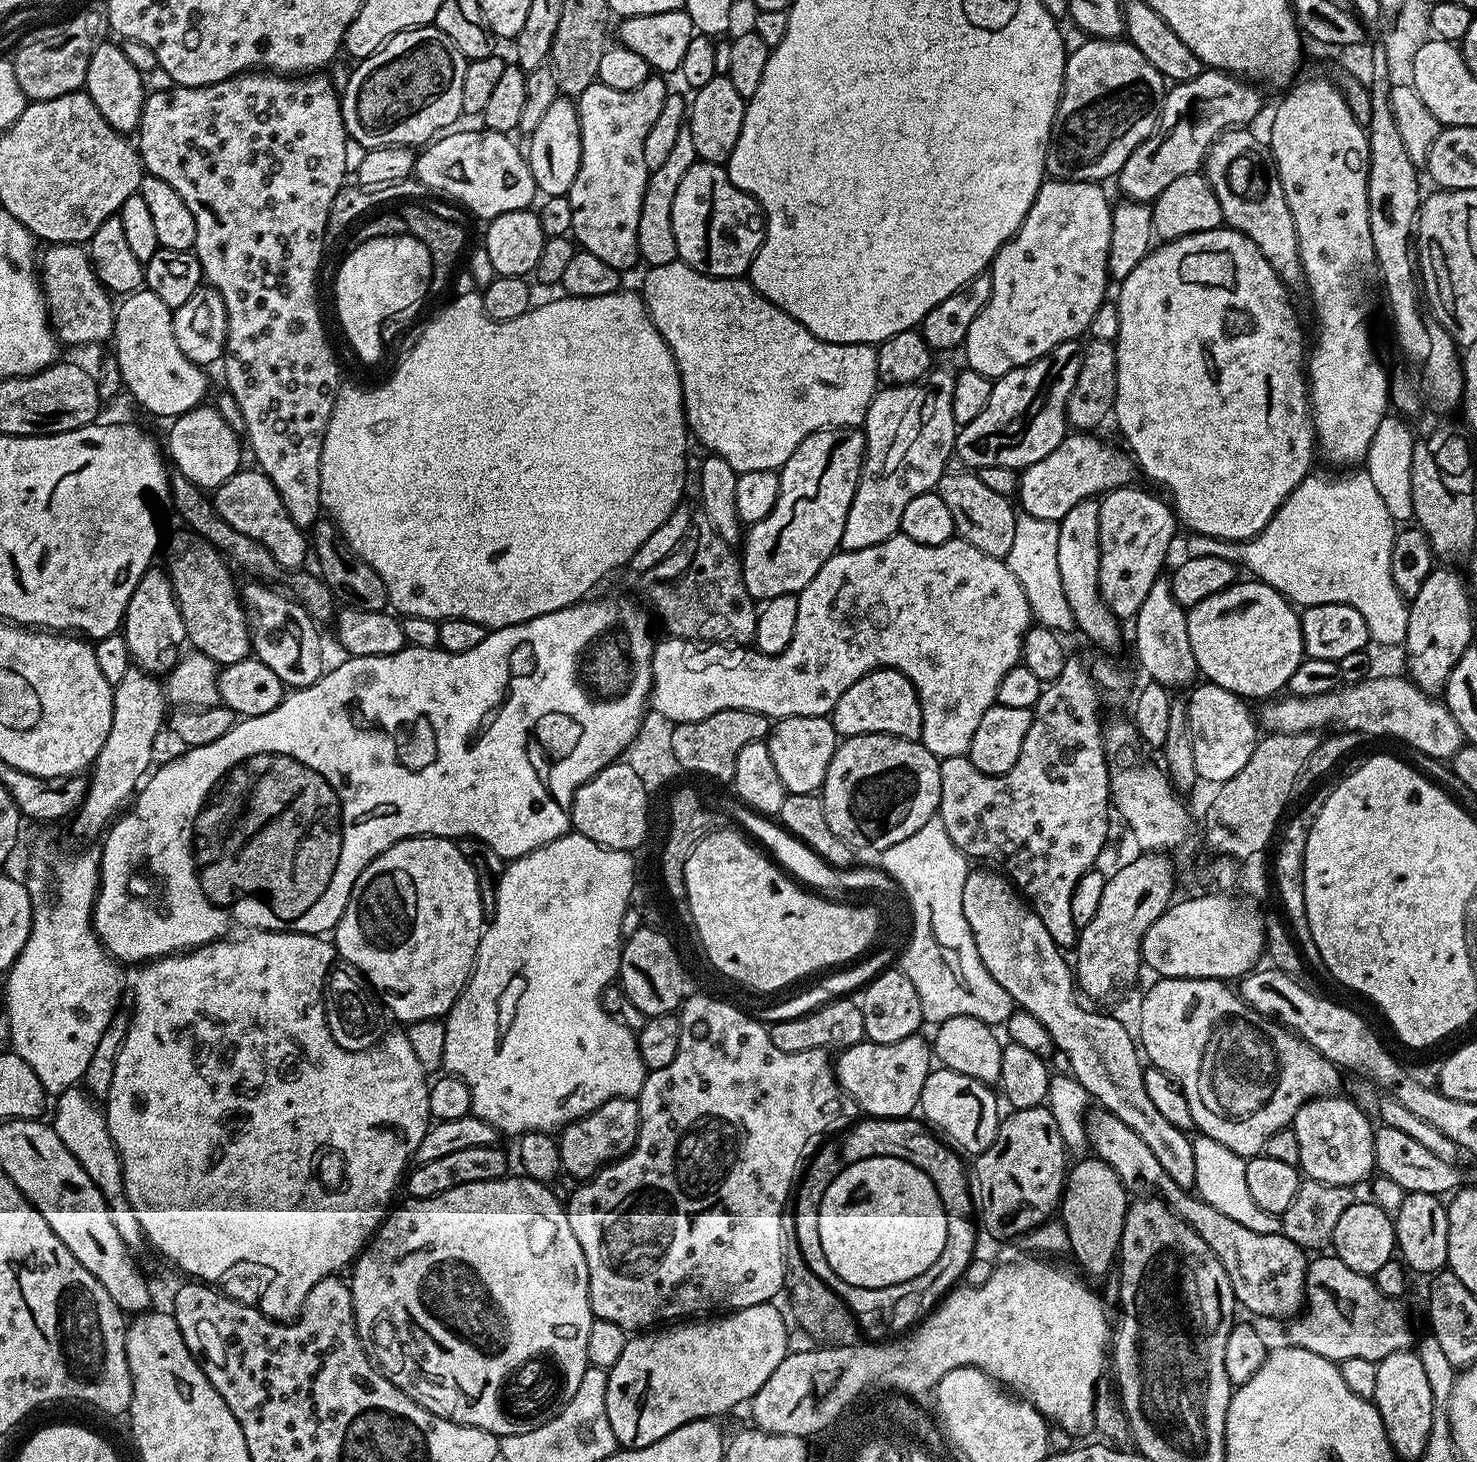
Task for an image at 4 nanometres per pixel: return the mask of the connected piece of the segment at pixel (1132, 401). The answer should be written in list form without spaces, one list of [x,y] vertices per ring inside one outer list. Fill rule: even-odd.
[[[1227,226],[1206,230],[1198,234],[1190,234],[1189,236],[1183,236],[1177,240],[1169,240],[1153,247],[1148,256],[1142,258],[1142,262],[1138,262],[1138,266],[1134,266],[1134,270],[1130,270],[1128,277],[1125,280],[1119,281],[1118,288],[1120,288],[1120,297],[1115,297],[1114,300],[1118,310],[1118,334],[1114,341],[1116,353],[1118,354],[1118,390],[1116,391],[1114,421],[1116,420],[1121,434],[1124,435],[1125,442],[1128,443],[1126,445],[1127,451],[1134,457],[1135,463],[1143,475],[1145,472],[1154,483],[1161,484],[1172,495],[1172,500],[1170,499],[1171,507],[1174,509],[1179,523],[1183,527],[1185,524],[1190,531],[1197,532],[1200,536],[1209,536],[1212,540],[1236,540],[1235,542],[1253,540],[1270,522],[1270,518],[1274,518],[1274,514],[1280,509],[1282,502],[1286,502],[1286,498],[1290,493],[1313,471],[1312,455],[1315,457],[1318,452],[1316,430],[1310,407],[1310,384],[1306,379],[1306,344],[1304,348],[1304,332],[1300,329],[1300,320],[1296,317],[1295,306],[1292,305],[1294,303],[1293,297],[1278,278],[1278,274],[1274,274],[1274,270],[1270,270],[1270,262],[1266,262],[1266,258],[1262,258],[1262,250],[1258,250],[1258,246],[1254,246],[1254,242],[1250,242],[1250,238],[1246,238],[1241,232],[1235,232],[1233,228]]]

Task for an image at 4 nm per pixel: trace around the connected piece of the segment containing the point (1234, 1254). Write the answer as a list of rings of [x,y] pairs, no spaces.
[[[1096,1106],[1084,1117],[1084,1134],[1087,1145],[1093,1148],[1095,1155],[1109,1164],[1118,1174],[1124,1191],[1136,1198],[1159,1198],[1168,1205],[1174,1215],[1186,1221],[1210,1246],[1210,1250],[1222,1262],[1222,1270],[1226,1270],[1226,1278],[1230,1278],[1230,1286],[1236,1295],[1237,1305],[1256,1316],[1288,1316],[1291,1317],[1303,1305],[1304,1283],[1308,1277],[1310,1263],[1305,1249],[1299,1248],[1290,1238],[1280,1232],[1274,1234],[1254,1234],[1254,1230],[1246,1230],[1234,1218],[1226,1218],[1226,1214],[1218,1214],[1199,1195],[1189,1189],[1178,1186],[1166,1170],[1162,1170],[1162,1162],[1154,1158],[1154,1153],[1146,1147],[1146,1142],[1122,1122],[1122,1118],[1114,1118],[1106,1109]]]

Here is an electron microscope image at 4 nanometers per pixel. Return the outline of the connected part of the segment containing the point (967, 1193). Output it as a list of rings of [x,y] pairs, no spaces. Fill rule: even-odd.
[[[964,1188],[964,1216],[946,1216],[946,1245],[942,1248],[937,1261],[928,1270],[907,1282],[896,1283],[894,1286],[861,1288],[860,1292],[888,1292],[888,1300],[892,1300],[892,1320],[861,1320],[859,1322],[861,1331],[869,1339],[882,1340],[907,1331],[931,1313],[963,1279],[967,1266],[976,1258],[978,1240],[976,1228],[978,1232],[974,1194],[972,1188]]]

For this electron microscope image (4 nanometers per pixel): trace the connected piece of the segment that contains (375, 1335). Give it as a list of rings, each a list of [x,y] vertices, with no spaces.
[[[509,1174],[502,1180],[470,1182],[466,1186],[446,1190],[434,1198],[405,1199],[406,1202],[401,1208],[393,1207],[389,1211],[384,1223],[376,1229],[374,1239],[351,1265],[352,1309],[356,1315],[356,1332],[360,1335],[360,1343],[368,1349],[373,1361],[387,1376],[388,1381],[398,1386],[398,1390],[405,1392],[432,1416],[441,1416],[453,1420],[455,1424],[486,1430],[499,1437],[526,1434],[534,1427],[533,1421],[510,1418],[502,1407],[500,1387],[503,1386],[504,1379],[515,1368],[520,1368],[527,1360],[534,1359],[539,1352],[552,1352],[557,1366],[564,1371],[564,1376],[568,1379],[566,1388],[571,1393],[578,1390],[582,1374],[590,1367],[586,1341],[590,1338],[590,1326],[594,1317],[588,1297],[586,1258],[582,1254],[582,1246],[578,1246],[578,1238],[574,1238],[574,1230],[570,1230],[565,1205],[548,1188],[551,1187],[547,1183],[529,1180],[523,1174]]]

